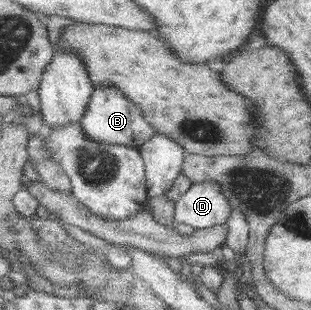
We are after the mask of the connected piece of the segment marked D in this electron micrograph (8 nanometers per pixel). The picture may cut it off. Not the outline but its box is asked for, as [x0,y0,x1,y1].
[174,180,234,228]

